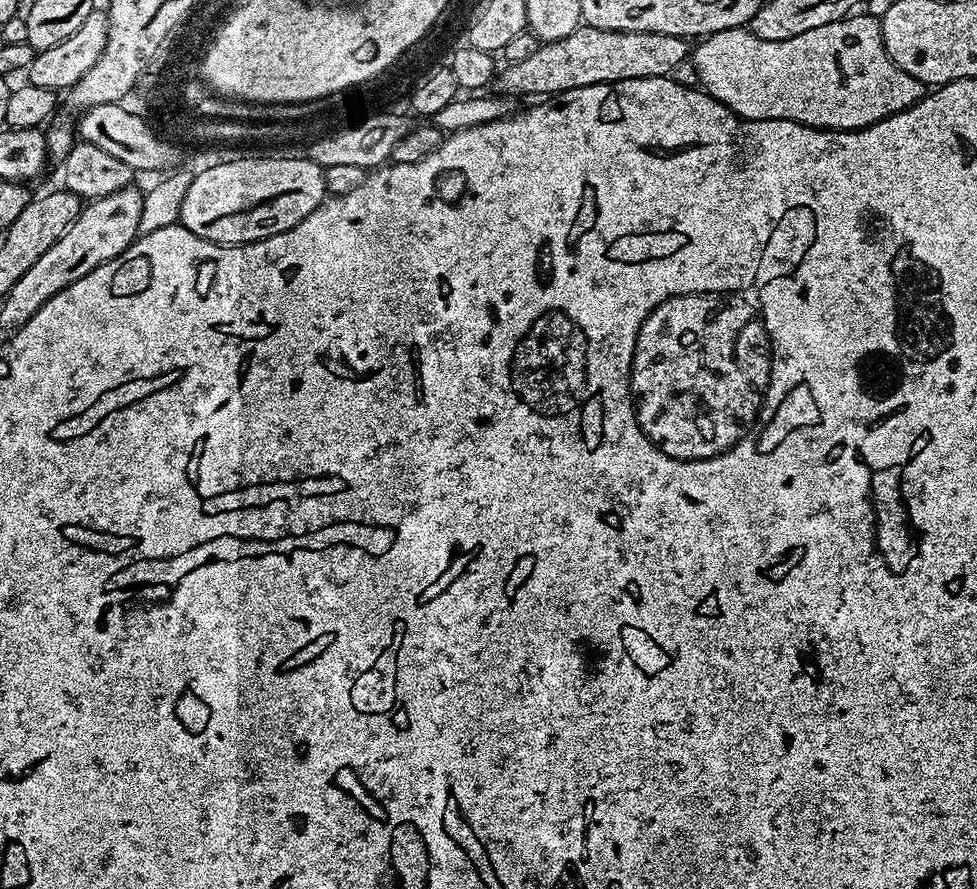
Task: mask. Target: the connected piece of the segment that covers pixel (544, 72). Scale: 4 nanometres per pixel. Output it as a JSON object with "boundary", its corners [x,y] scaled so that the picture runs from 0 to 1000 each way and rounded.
{"boundary":[[[595,29],[579,43],[554,48],[535,70],[517,71],[506,87],[506,99],[517,109],[565,110],[579,101],[627,94],[645,88],[686,85],[694,70],[705,66],[706,49],[698,40],[672,36],[634,36]]]}

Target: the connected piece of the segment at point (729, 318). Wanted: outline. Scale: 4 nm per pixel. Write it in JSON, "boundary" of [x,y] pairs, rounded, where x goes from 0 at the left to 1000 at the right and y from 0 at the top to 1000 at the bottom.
{"boundary":[[[749,337],[742,346],[741,343],[734,345],[733,350],[729,352],[728,360],[721,366],[721,370],[711,380],[705,381],[695,396],[681,400],[679,405],[670,405],[663,414],[654,415],[653,422],[649,427],[649,436],[653,442],[649,450],[651,472],[655,476],[656,484],[665,493],[665,497],[669,497],[669,502],[673,502],[673,506],[678,506],[678,511],[682,511],[686,515],[691,517],[722,517],[728,513],[734,513],[748,506],[769,483],[766,480],[770,476],[771,478],[775,476],[778,467],[778,457],[782,453],[782,440],[786,438],[786,426],[789,420],[790,386],[786,384],[786,372],[782,366],[782,360],[778,357],[777,345],[771,339],[769,342],[766,337]]]}

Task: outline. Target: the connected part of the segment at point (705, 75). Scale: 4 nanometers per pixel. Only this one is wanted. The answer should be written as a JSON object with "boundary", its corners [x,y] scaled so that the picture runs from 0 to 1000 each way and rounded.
{"boundary":[[[869,16],[863,22],[850,25],[845,29],[833,29],[833,34],[825,34],[825,38],[817,38],[813,43],[805,43],[800,47],[784,47],[773,40],[765,30],[739,34],[738,36],[732,36],[729,40],[720,42],[713,48],[716,49],[713,54],[711,51],[706,63],[706,66],[712,72],[715,98],[725,107],[730,108],[735,115],[743,118],[751,129],[757,130],[762,135],[808,135],[809,137],[824,139],[830,144],[850,144],[853,148],[869,148],[875,144],[885,144],[892,139],[898,139],[900,135],[911,133],[931,119],[936,119],[948,107],[948,96],[940,88],[927,83],[927,79],[923,79],[911,65],[903,43],[901,22],[887,16],[876,17]]]}

